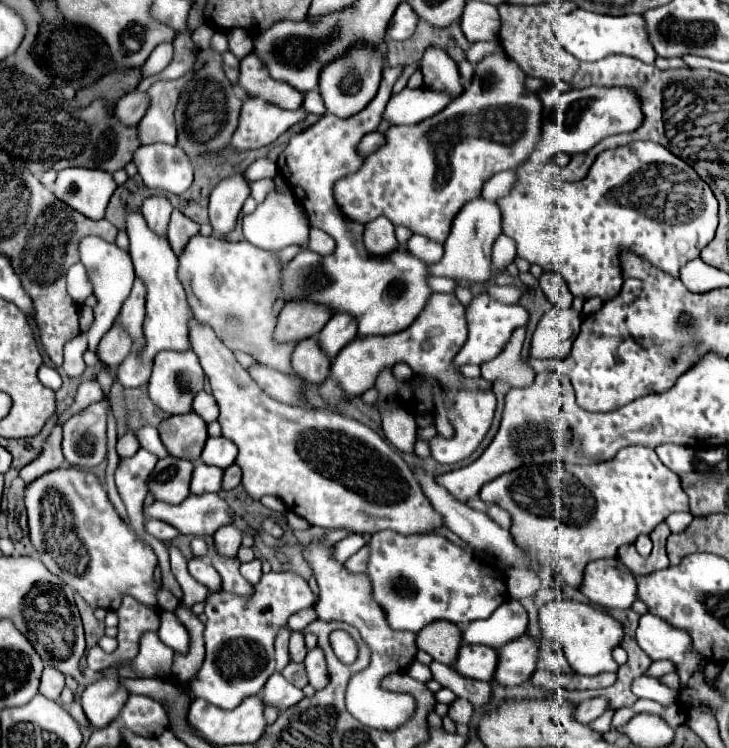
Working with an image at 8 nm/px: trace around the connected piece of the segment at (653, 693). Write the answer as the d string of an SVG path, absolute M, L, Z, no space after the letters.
M640 676L636 678L631 691L639 698L646 698L667 706L669 702L678 701L678 692L673 692L667 686L663 685L658 678Z

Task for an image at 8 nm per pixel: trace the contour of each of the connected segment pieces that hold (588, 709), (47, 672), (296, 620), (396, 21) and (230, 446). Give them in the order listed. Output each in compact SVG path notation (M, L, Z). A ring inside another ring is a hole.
M596 697L596 699L588 699L588 701L584 701L584 703L580 703L574 711L574 719L578 721L578 723L590 723L590 721L594 721L596 717L600 717L602 713L604 713L604 709L606 709L606 705L608 705L608 699L602 699L602 697Z
M44 667L42 679L40 679L40 693L56 701L62 689L64 689L64 675L60 675L60 671L52 671L52 667Z
M310 607L308 611L298 611L298 613L294 613L294 615L288 619L288 629L290 629L290 631L300 631L300 629L304 629L308 623L312 623L314 619L316 619L314 607Z
M402 1L396 9L396 13L392 15L390 19L390 25L386 29L386 35L388 39L408 39L412 33L414 33L414 27L416 27L418 19L416 19L416 13L412 11L412 7L408 7L406 1Z
M216 437L216 439L208 439L206 445L204 445L204 451L202 451L202 461L206 465L212 465L212 463L234 463L236 459L236 447L234 443L230 443L228 439L224 437Z

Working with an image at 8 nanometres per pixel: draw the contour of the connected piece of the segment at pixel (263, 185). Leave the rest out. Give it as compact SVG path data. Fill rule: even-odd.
M272 179L254 181L254 183L252 183L252 187L250 187L250 195L252 195L258 203L262 203L262 201L264 201L264 197L266 197L270 191L272 191Z

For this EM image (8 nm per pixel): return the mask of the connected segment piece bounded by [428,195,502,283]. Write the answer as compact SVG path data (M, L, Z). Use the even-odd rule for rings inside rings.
M480 197L470 199L454 217L450 237L444 243L444 257L436 265L428 265L430 275L442 275L450 279L466 279L474 283L490 281L490 249L500 235L500 209L496 203Z

